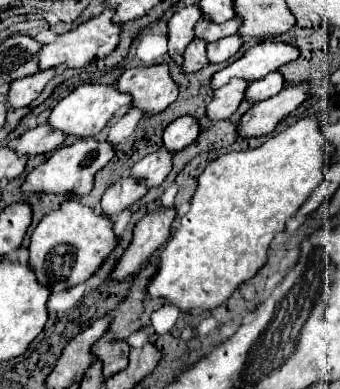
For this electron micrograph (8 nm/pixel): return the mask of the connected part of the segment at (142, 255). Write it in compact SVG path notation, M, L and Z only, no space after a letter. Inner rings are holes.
M160 205L158 209L146 213L136 223L134 239L130 247L124 251L122 259L118 261L112 277L124 279L128 275L134 275L140 269L140 265L168 241L174 219L176 219L176 211L172 207Z

